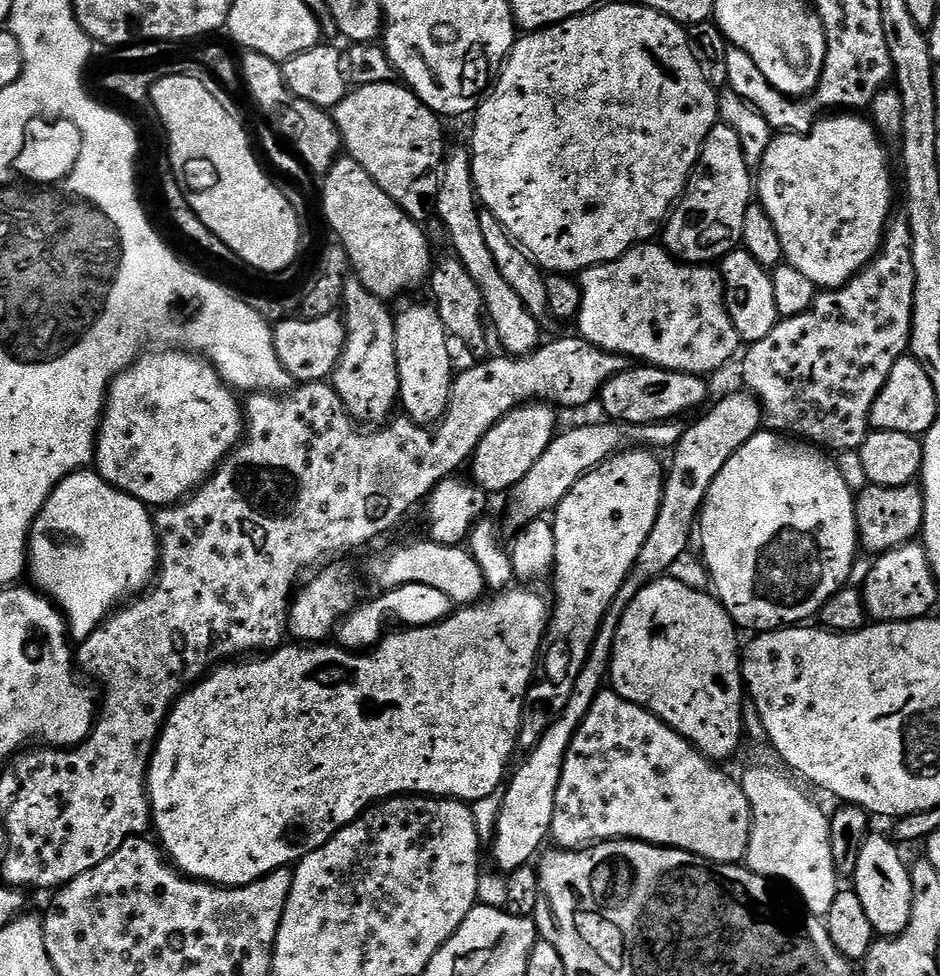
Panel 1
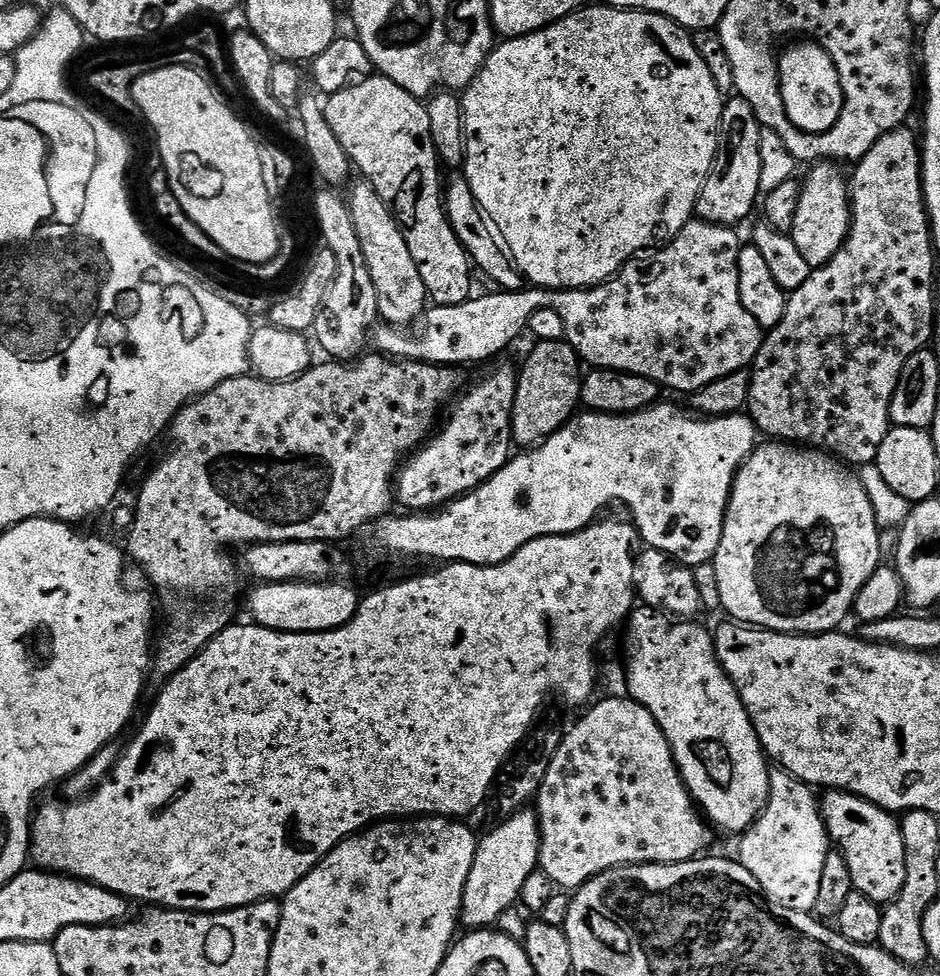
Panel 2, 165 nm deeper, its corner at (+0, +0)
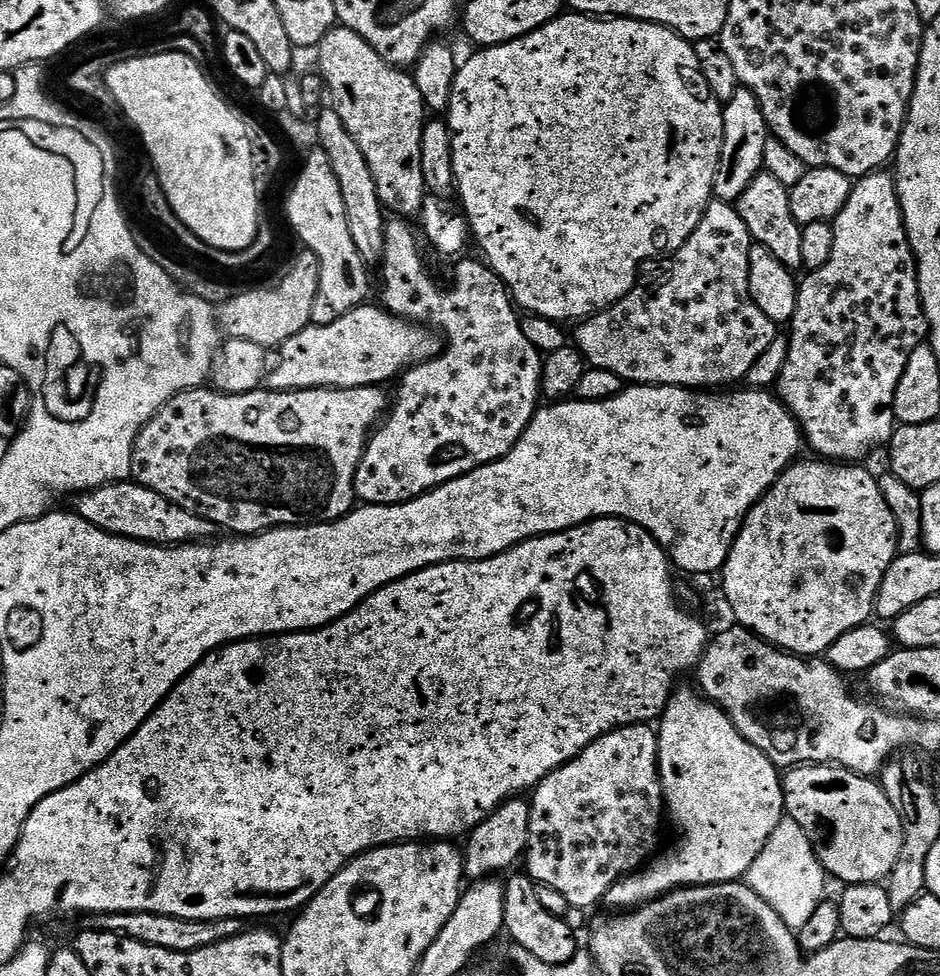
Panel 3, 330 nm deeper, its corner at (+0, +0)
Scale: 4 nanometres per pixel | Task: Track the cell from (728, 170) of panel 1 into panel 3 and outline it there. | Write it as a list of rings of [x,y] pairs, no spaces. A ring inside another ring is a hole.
[[[741,86],[734,94],[732,101],[723,105],[723,110],[724,141],[720,151],[720,169],[716,171],[714,196],[717,200],[734,202],[763,169],[770,129],[764,112],[760,109],[758,98],[748,88]]]

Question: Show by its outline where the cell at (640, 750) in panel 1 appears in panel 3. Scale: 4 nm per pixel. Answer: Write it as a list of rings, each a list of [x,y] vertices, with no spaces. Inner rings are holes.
[[[631,724],[626,728],[616,728],[595,740],[590,746],[586,746],[586,750],[582,750],[582,754],[578,754],[569,764],[563,764],[558,770],[550,773],[541,784],[536,785],[531,793],[530,838],[526,853],[527,875],[531,876],[537,884],[545,884],[550,886],[550,890],[558,890],[558,894],[562,894],[562,898],[566,898],[569,909],[592,908],[627,872],[635,873],[649,863],[650,857],[657,851],[656,843],[660,840],[660,823],[663,820],[665,823],[666,809],[664,807],[664,791],[660,785],[660,751],[658,750],[657,729],[648,724]]]

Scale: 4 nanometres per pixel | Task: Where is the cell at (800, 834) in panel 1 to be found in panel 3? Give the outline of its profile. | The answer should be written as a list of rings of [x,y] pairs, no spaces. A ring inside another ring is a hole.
[[[783,819],[780,825],[770,834],[766,846],[762,846],[762,854],[754,858],[754,866],[750,866],[746,877],[749,888],[758,894],[786,922],[786,926],[798,930],[810,922],[818,906],[826,898],[824,892],[826,873],[816,856],[816,847],[810,842],[806,830],[798,826],[798,822]]]

